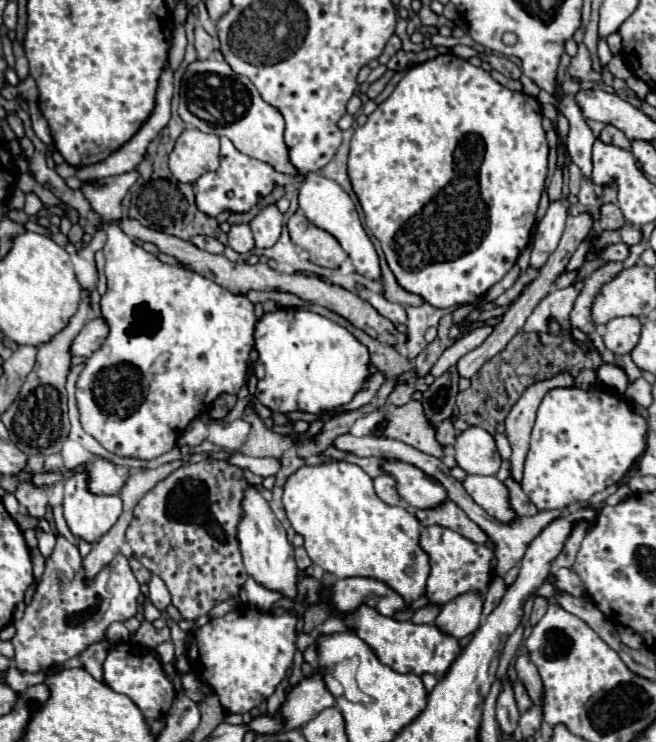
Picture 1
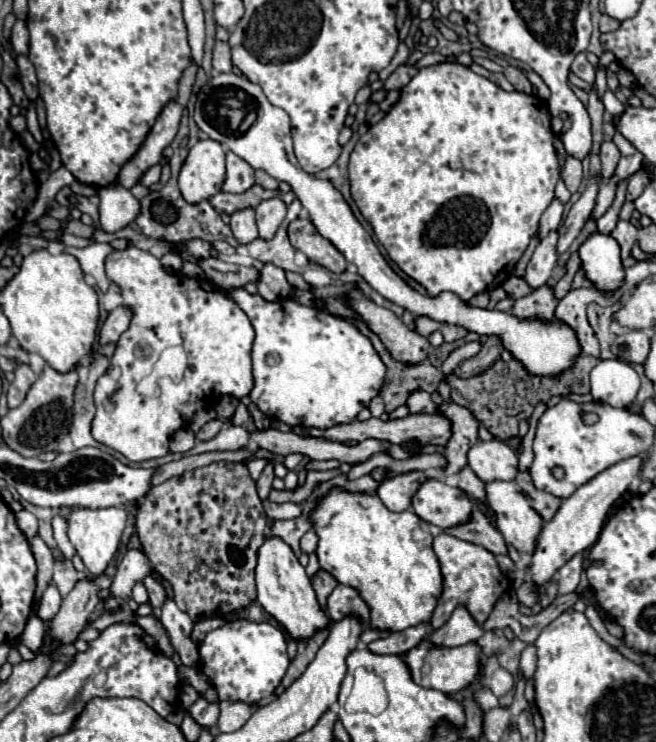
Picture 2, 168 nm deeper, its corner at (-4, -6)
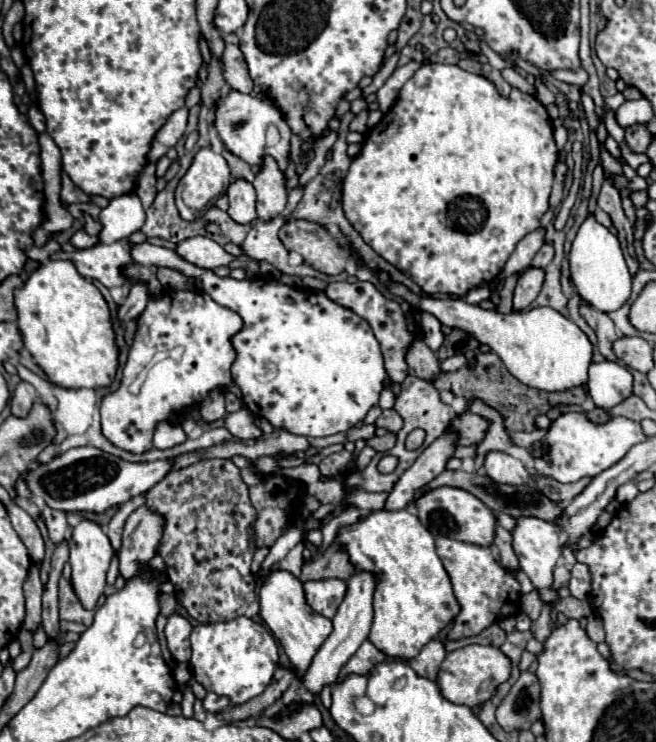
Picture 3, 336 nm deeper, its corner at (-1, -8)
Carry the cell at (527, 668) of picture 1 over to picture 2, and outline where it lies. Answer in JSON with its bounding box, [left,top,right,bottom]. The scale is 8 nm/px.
[520,644,536,678]

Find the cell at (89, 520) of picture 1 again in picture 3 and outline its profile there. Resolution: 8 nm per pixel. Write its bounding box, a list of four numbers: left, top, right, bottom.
[69,518,113,610]

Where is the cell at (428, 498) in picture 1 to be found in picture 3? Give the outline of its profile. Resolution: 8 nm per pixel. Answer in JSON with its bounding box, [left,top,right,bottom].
[415,486,497,546]

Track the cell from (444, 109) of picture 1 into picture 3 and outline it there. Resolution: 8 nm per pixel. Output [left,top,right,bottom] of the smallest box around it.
[343,64,559,298]

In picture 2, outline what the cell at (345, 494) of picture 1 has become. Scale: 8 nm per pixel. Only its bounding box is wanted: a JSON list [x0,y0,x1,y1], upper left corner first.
[310,490,442,632]

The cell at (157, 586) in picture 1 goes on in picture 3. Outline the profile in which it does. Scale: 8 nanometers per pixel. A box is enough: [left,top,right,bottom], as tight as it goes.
[165,612,193,662]

